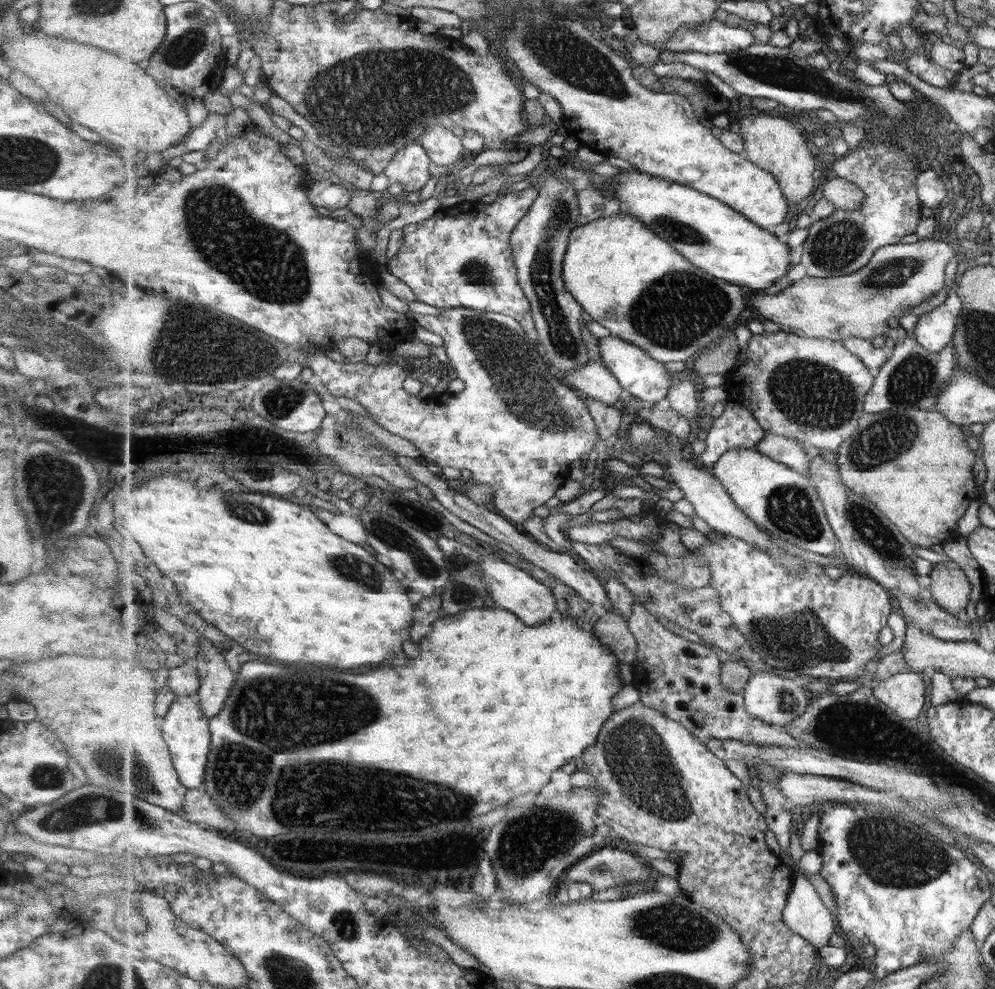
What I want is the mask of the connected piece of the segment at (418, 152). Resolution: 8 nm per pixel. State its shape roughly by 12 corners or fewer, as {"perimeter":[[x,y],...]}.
{"perimeter":[[417,142],[397,153],[387,172],[420,191],[432,179],[429,152]]}

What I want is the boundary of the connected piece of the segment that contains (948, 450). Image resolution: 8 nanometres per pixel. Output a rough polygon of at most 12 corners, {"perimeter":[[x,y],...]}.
{"perimeter":[[865,412],[842,481],[913,544],[957,536],[975,494],[966,428]]}

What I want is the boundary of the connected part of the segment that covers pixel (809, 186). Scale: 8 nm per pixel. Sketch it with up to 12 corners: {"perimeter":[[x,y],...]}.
{"perimeter":[[775,112],[739,120],[745,156],[776,176],[789,206],[815,188],[817,158]]}

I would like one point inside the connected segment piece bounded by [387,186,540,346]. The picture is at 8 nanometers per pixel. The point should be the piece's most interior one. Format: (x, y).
(462, 256)

